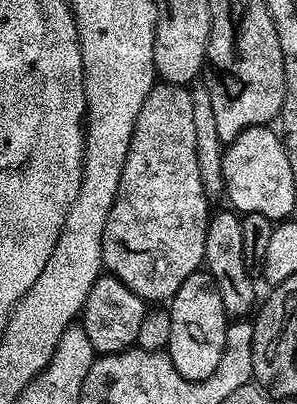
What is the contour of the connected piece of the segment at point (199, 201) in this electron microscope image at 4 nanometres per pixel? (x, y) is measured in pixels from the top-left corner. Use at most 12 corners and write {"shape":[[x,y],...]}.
{"shape":[[155,84],[102,263],[166,303],[206,260],[192,95]]}

